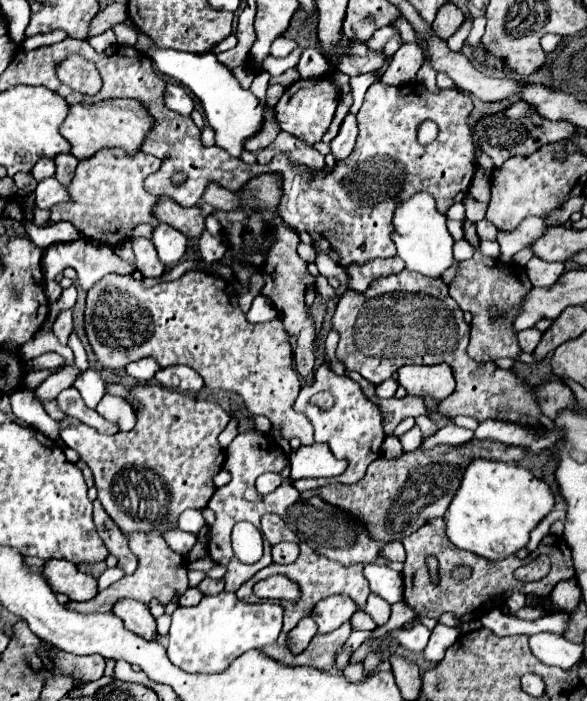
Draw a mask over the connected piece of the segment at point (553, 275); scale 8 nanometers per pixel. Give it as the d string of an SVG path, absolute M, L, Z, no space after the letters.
M530 258L530 262L526 264L526 272L528 272L530 282L534 286L550 286L562 276L564 264L560 264L560 262L544 262L540 258Z

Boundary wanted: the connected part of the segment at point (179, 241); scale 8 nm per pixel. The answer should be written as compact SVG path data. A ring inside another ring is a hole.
M158 224L152 232L152 242L164 264L176 264L186 252L186 236L170 224Z

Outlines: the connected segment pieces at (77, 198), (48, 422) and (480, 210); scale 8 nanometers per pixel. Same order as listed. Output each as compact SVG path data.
M102 148L90 160L82 160L76 168L76 174L68 186L70 200L64 204L56 204L50 210L52 222L68 220L76 226L82 238L98 240L104 244L116 246L118 242L132 238L132 228L140 222L148 222L152 226L158 220L152 214L156 196L144 190L146 176L154 174L160 168L160 160L152 154L138 152L136 156L128 156L128 152L120 152L120 148Z
M14 390L10 394L10 402L12 402L12 412L24 420L24 422L30 422L34 424L44 436L56 440L58 434L60 434L60 428L64 426L70 426L70 424L80 424L76 418L66 418L62 422L56 422L52 420L44 408L38 404L38 400L34 398L34 392L32 390Z
M468 193L466 200L464 200L464 206L466 206L465 213L467 220L470 220L471 222L478 222L478 220L484 220L484 214L486 214L486 203L474 201L472 195Z

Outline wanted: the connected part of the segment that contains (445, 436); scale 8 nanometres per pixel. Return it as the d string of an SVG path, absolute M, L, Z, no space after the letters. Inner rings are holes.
M446 426L446 428L440 428L430 440L426 440L422 444L422 448L438 446L438 444L462 444L462 442L468 442L472 438L474 438L474 432L472 430L458 428L458 426Z

